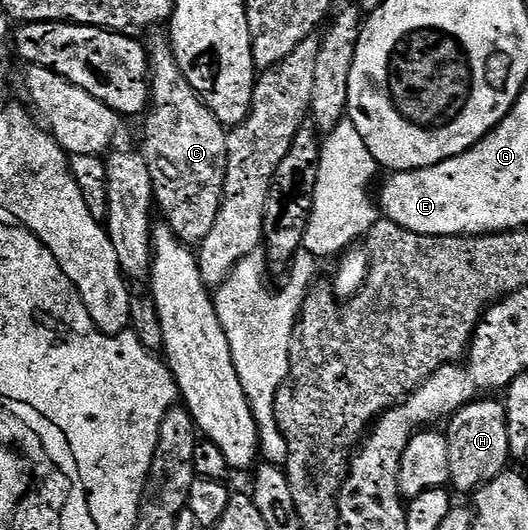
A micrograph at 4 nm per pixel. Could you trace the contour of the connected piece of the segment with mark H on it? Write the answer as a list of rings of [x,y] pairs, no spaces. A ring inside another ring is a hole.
[[[478,397],[472,403],[458,409],[448,420],[449,478],[452,486],[461,491],[476,492],[491,483],[506,470],[505,462],[511,459],[509,426],[505,416],[505,404],[493,397]]]

